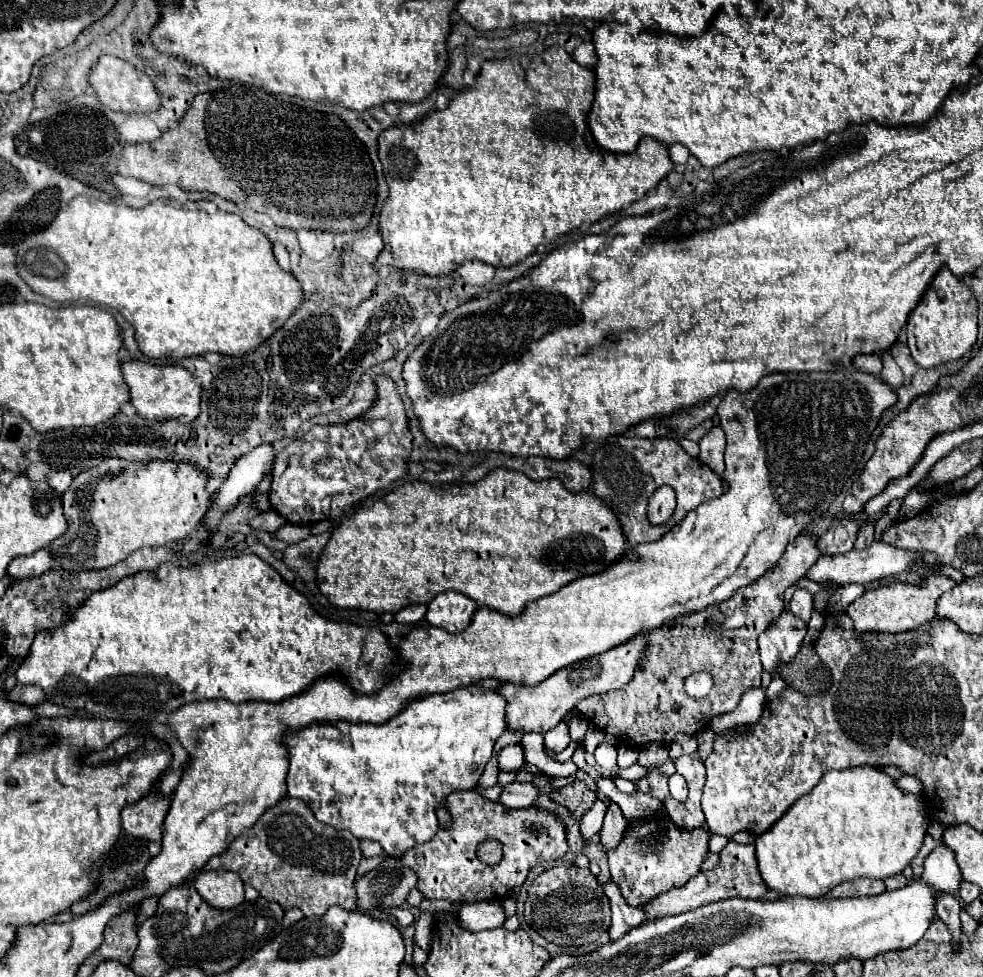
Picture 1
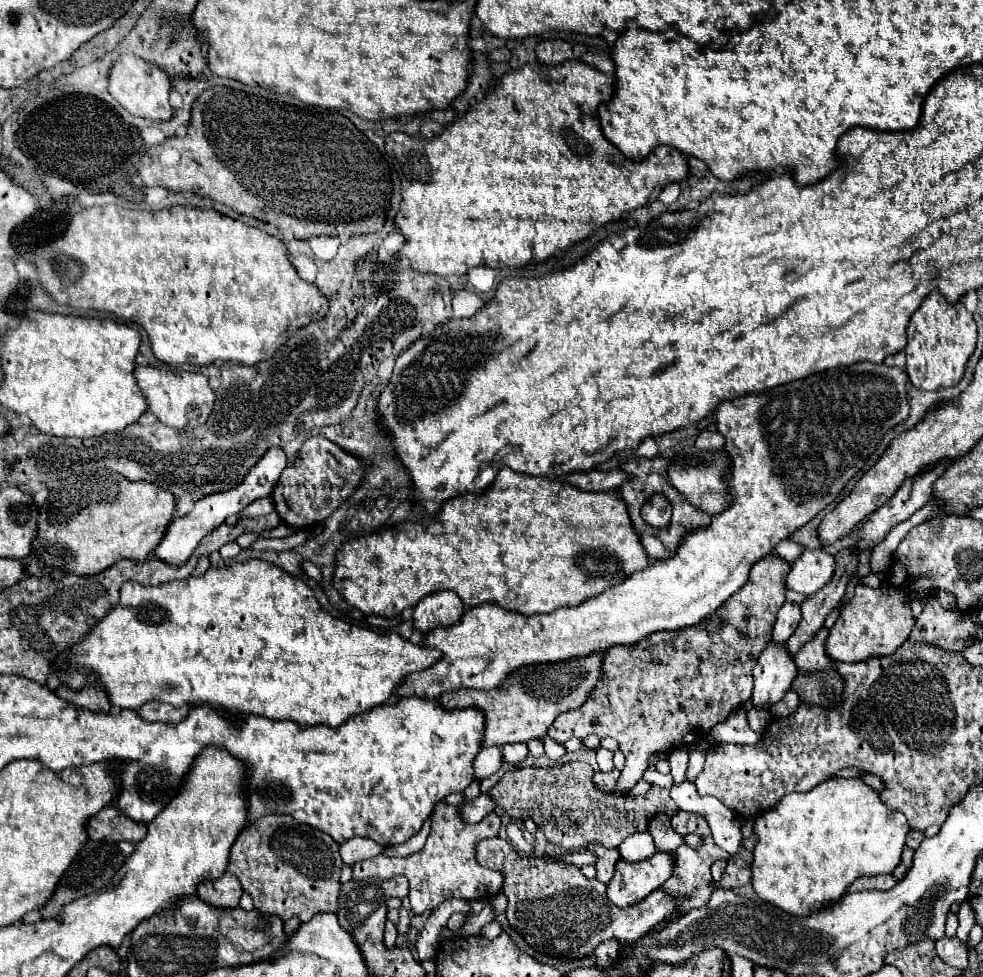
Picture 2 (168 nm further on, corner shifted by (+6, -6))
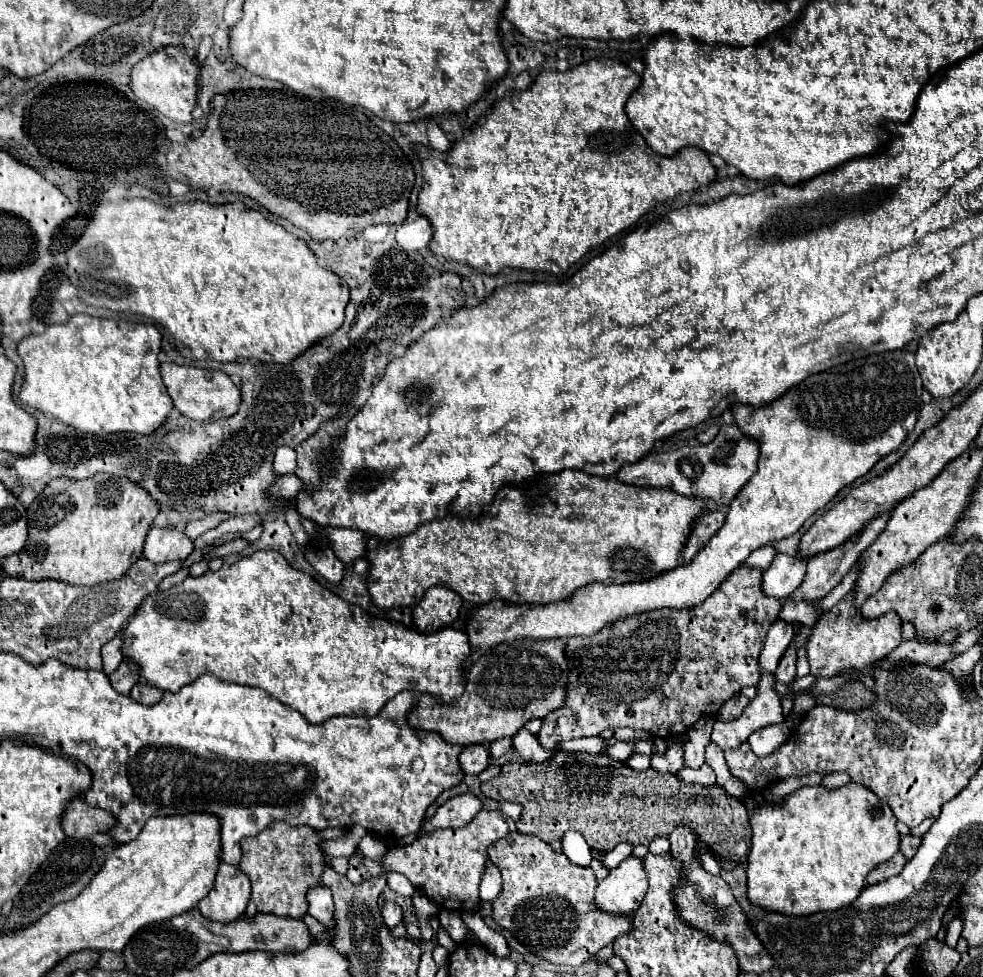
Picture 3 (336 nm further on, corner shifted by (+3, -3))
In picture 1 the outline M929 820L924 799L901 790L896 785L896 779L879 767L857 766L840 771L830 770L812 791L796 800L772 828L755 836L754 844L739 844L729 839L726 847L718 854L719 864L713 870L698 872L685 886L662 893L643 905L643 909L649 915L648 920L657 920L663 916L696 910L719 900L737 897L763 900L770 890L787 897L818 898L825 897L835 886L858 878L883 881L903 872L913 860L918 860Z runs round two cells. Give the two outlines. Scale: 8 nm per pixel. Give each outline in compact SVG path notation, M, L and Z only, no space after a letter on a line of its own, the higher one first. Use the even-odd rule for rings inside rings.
M857 766L840 771L830 770L812 791L796 800L772 828L755 836L758 871L767 888L787 897L825 897L835 886L858 878L883 881L903 872L913 860L918 860L929 820L924 799L901 790L896 785L896 779L879 767Z
M733 839L727 841L726 847L718 854L719 864L713 870L700 871L696 876L688 880L685 886L679 889L669 890L648 901L643 909L649 915L648 920L657 920L663 916L675 916L684 912L696 910L705 904L727 900L730 898L746 898L750 900L763 900L770 892L764 879L758 871L758 862L754 844L739 844Z

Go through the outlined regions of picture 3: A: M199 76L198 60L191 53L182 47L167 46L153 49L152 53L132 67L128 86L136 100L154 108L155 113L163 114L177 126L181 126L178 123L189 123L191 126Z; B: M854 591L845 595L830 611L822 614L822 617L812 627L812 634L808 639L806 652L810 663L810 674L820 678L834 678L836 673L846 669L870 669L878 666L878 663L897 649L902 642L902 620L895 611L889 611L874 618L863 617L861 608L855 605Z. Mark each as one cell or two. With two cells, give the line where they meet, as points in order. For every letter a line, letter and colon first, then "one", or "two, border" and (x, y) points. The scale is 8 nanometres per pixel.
A: one
B: one

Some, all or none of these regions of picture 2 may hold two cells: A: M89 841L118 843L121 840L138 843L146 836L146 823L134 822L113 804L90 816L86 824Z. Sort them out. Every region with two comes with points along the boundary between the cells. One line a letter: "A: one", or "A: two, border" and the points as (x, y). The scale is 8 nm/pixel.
A: one

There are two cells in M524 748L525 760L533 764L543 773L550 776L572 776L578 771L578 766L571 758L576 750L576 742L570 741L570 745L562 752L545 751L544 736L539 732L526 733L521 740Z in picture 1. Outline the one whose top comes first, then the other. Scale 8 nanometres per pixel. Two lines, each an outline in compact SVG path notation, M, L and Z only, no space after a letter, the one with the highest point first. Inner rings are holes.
M539 732L526 733L521 740L524 748L525 760L528 764L533 764L543 773L550 776L572 776L578 771L578 766L567 760L566 762L556 762L546 756L544 748L544 736Z
M570 741L570 745L566 750L563 750L562 752L552 752L551 750L547 750L546 756L552 760L556 760L556 762L566 762L572 758L574 750L576 750L576 742Z

